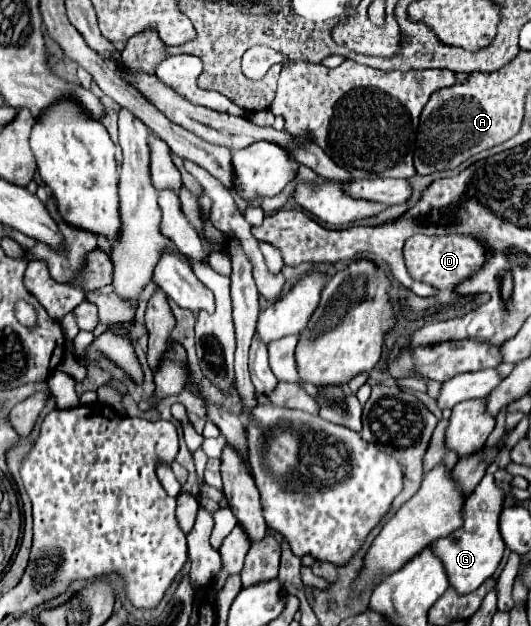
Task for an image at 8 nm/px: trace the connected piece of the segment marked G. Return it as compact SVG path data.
M486 473L484 479L474 489L474 493L464 501L462 507L464 525L432 545L432 551L440 557L444 565L450 587L454 587L454 591L460 595L476 591L488 577L492 577L492 573L496 571L502 559L506 547L498 533L498 517L502 511L502 501L504 501L504 491L494 485L494 476Z

